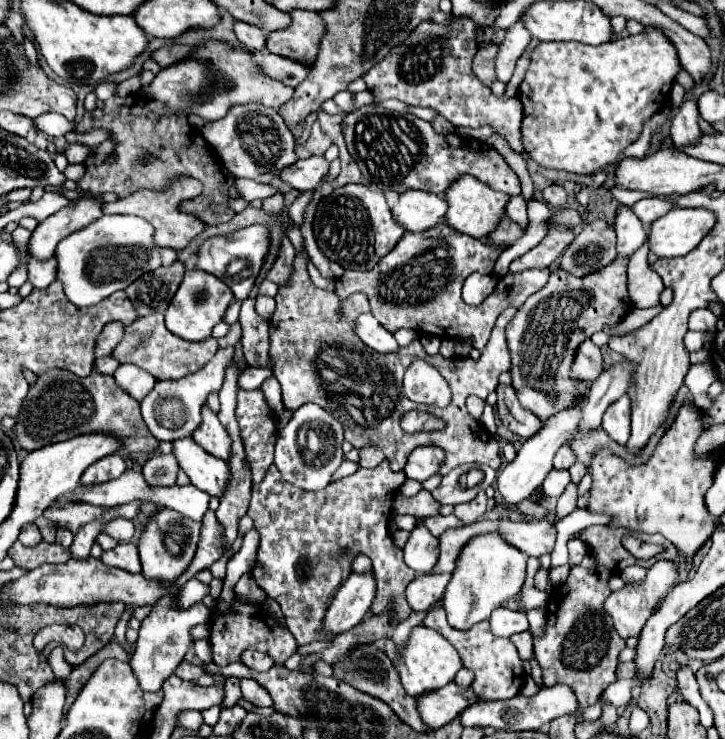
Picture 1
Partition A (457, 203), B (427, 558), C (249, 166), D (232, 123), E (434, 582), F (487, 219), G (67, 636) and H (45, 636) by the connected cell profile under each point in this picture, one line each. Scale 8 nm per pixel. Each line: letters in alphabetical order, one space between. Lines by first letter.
A F
B
C D
E
G H

